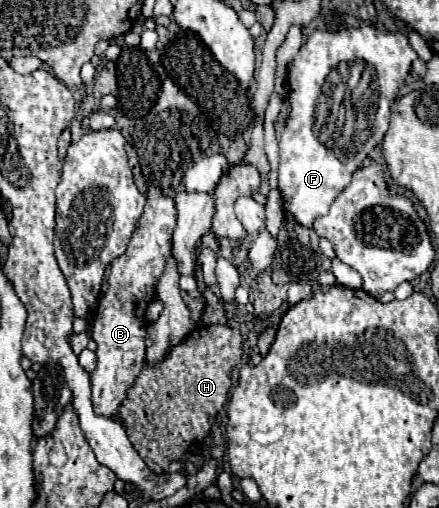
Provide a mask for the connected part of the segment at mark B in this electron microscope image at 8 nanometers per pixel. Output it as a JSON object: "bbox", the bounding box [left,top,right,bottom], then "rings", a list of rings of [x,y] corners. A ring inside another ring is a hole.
{"bbox":[91,185,175,417],"rings":[[[149,185],[145,211],[135,227],[127,251],[113,261],[109,289],[99,300],[92,323],[91,338],[97,341],[97,367],[91,371],[93,409],[105,417],[117,417],[119,401],[135,383],[145,365],[145,309],[155,297],[155,281],[163,273],[167,253],[171,253],[171,235],[175,229],[175,201],[165,197],[159,187]]]}

